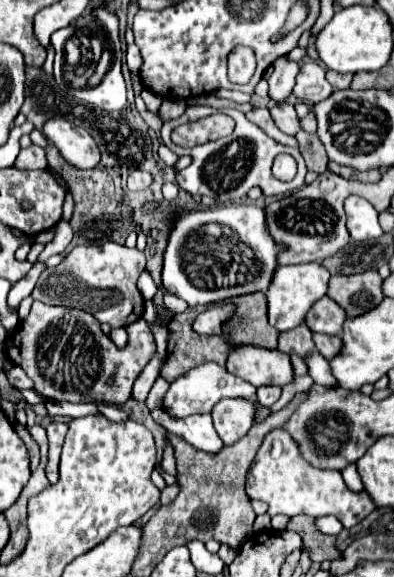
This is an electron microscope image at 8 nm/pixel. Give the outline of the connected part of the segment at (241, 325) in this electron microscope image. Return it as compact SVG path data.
M248 293L234 297L232 303L238 305L234 319L228 325L228 337L236 345L258 345L266 349L276 349L278 331L268 323L264 293Z

